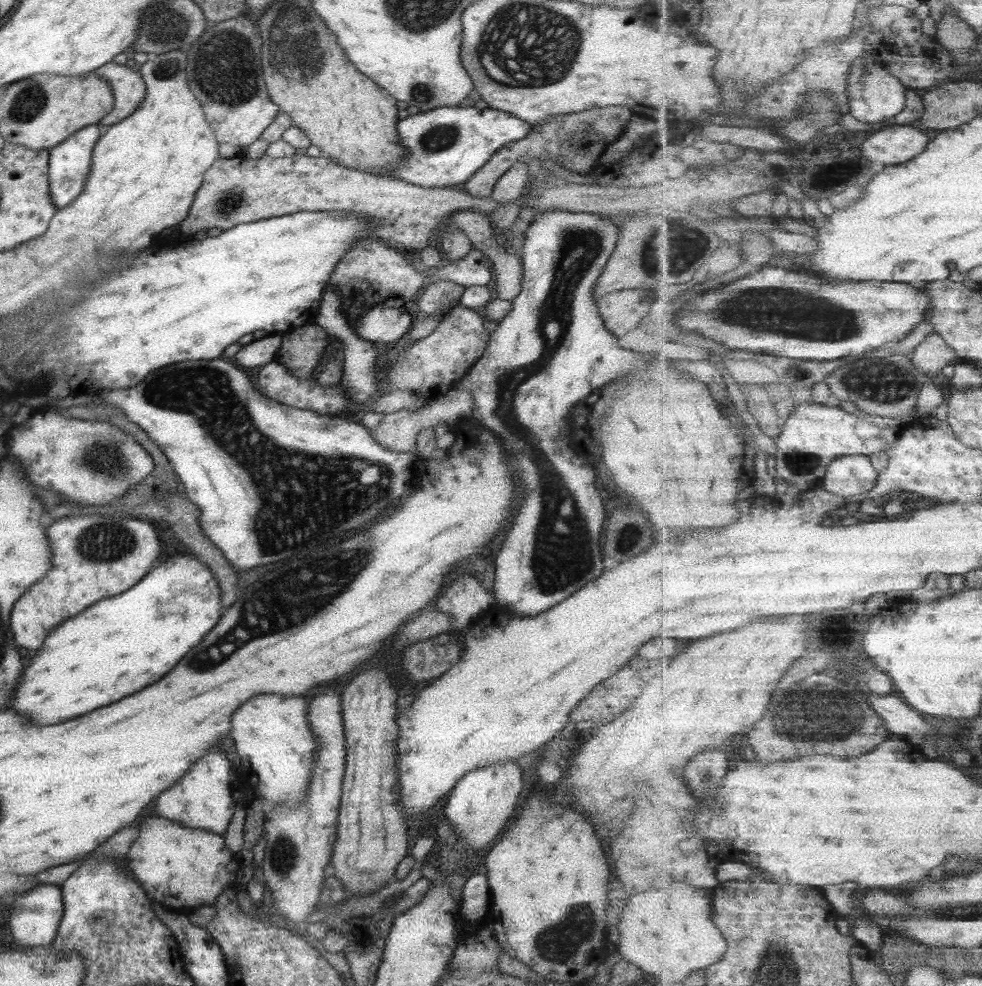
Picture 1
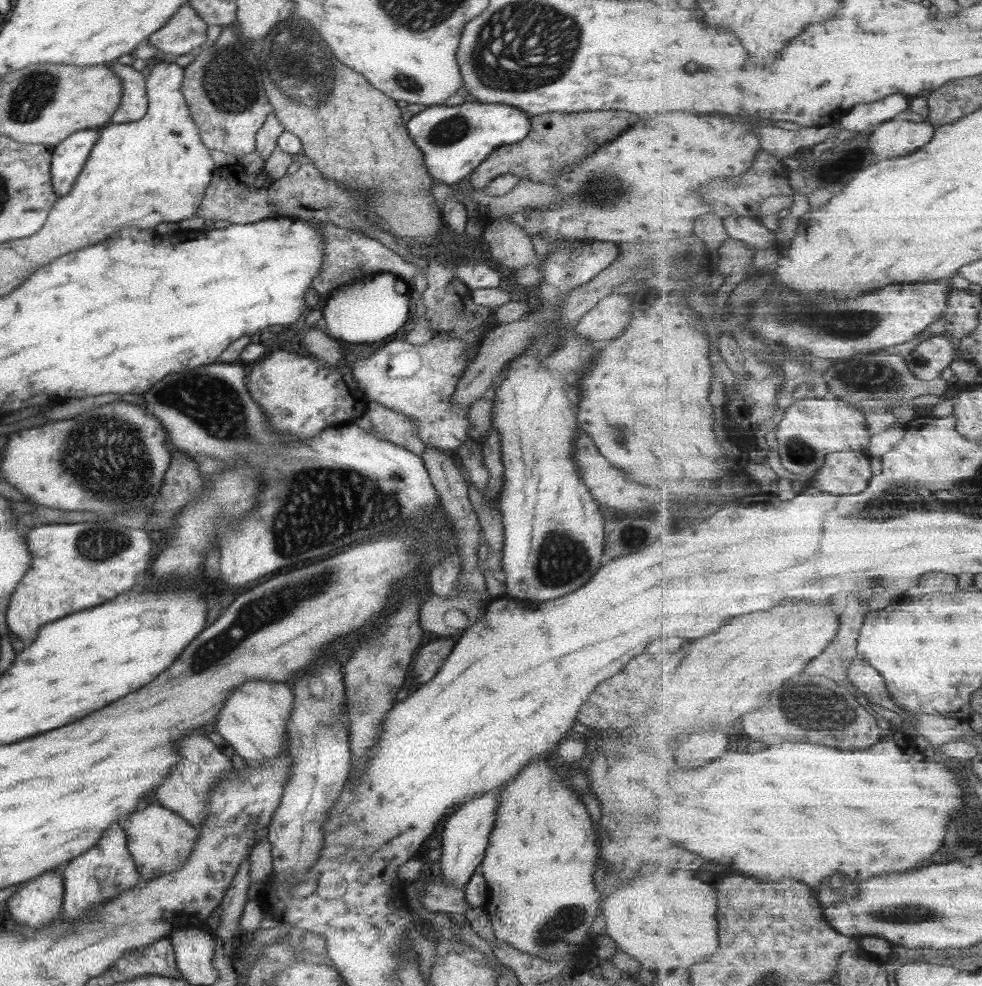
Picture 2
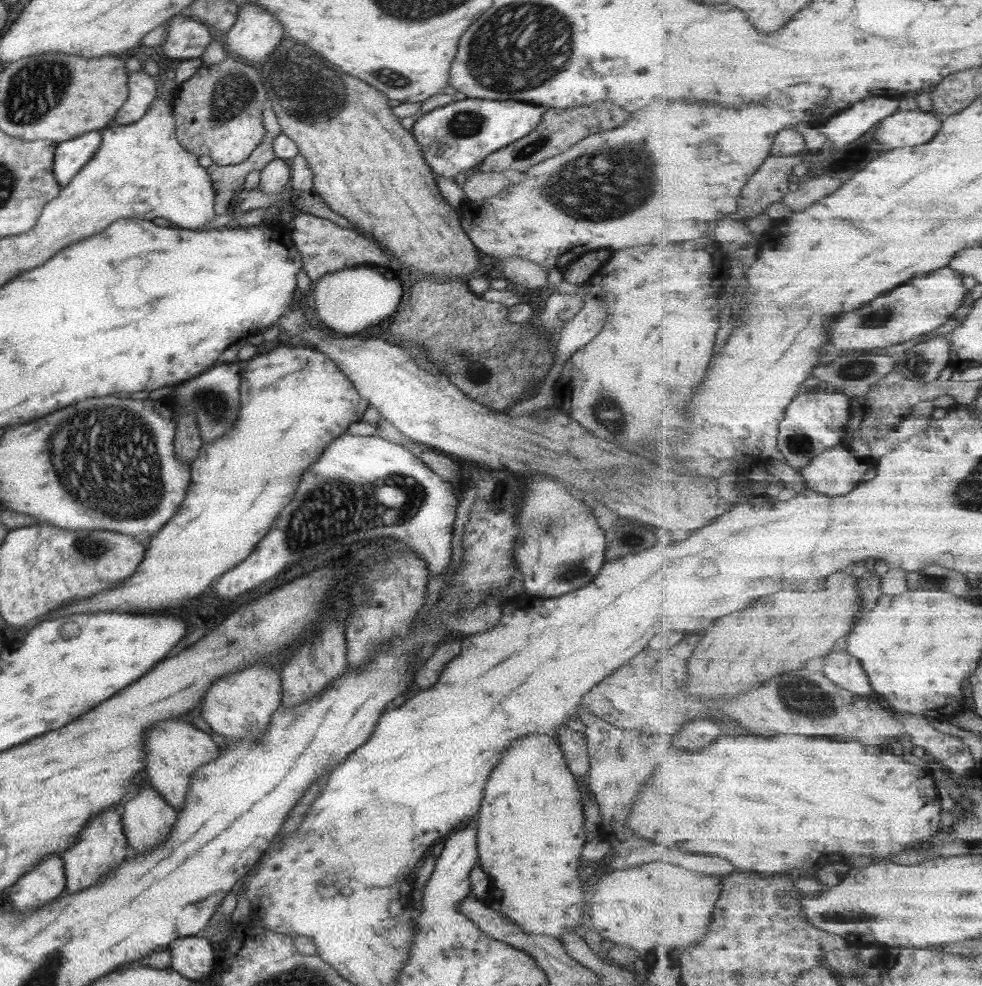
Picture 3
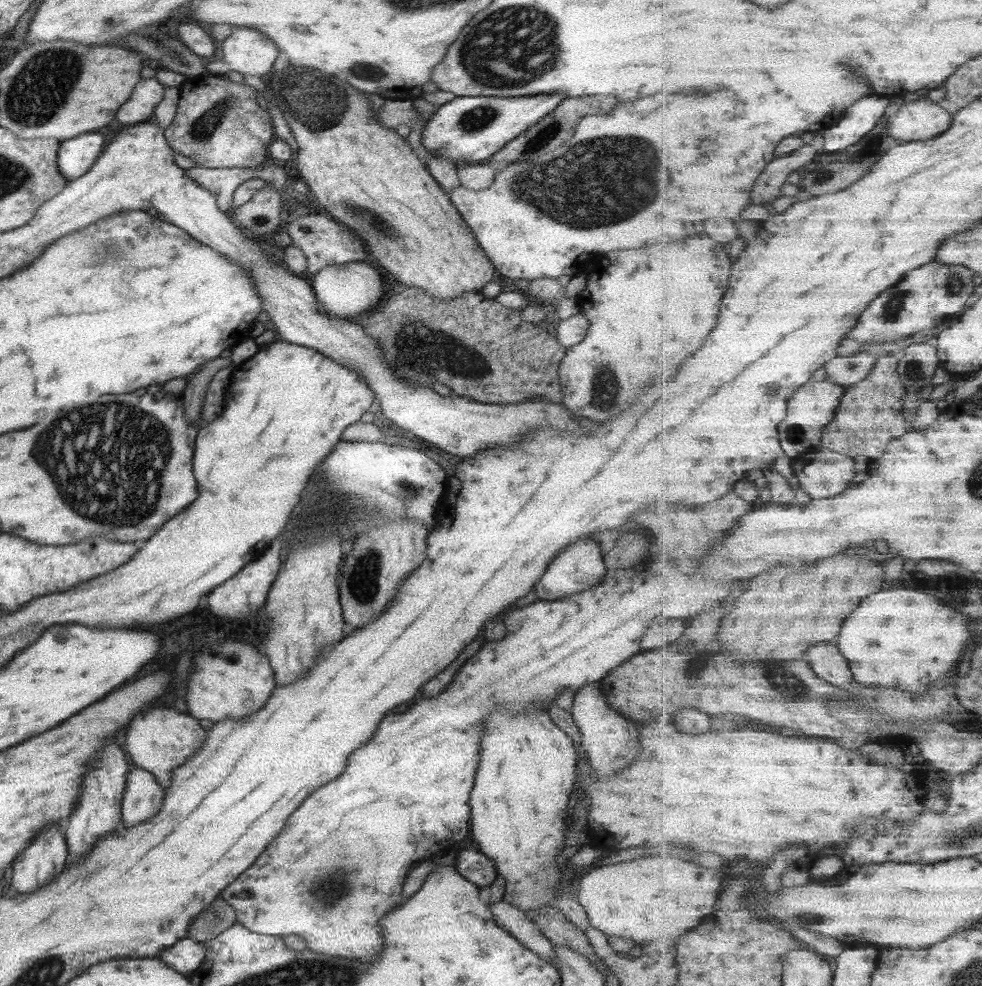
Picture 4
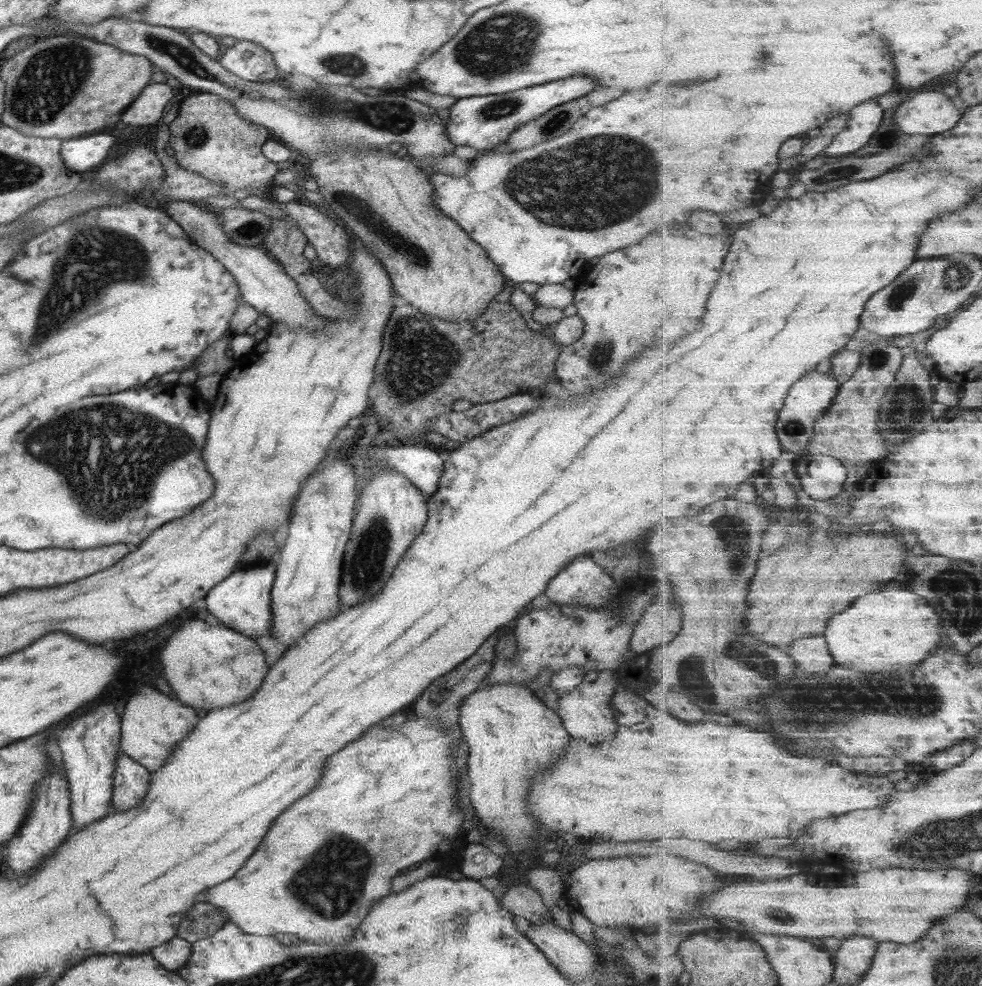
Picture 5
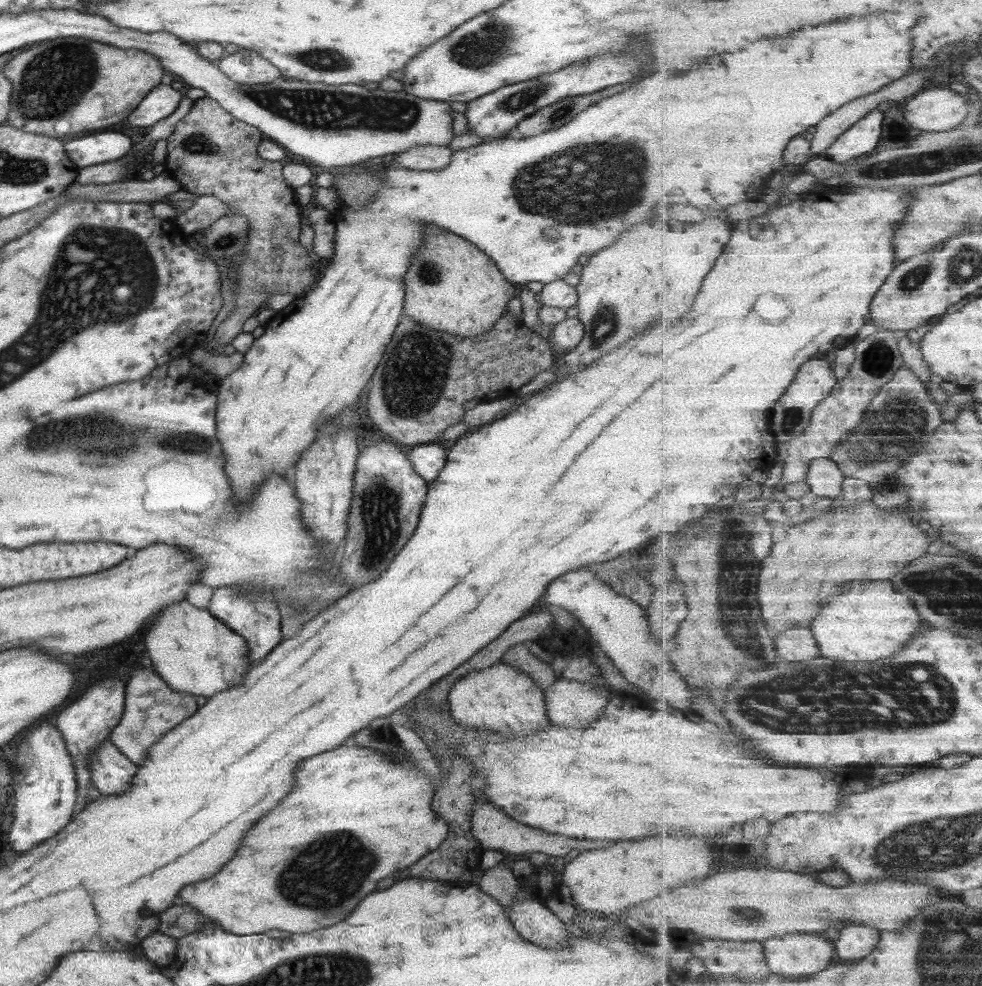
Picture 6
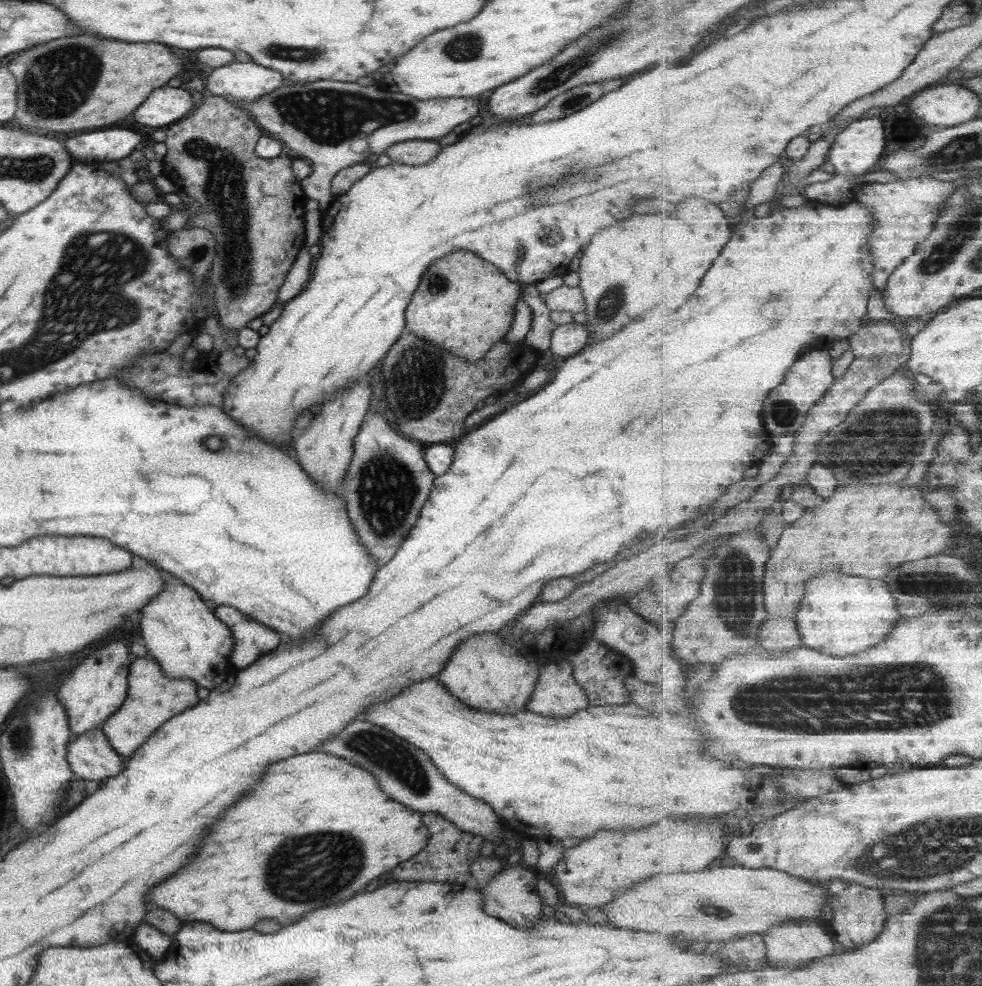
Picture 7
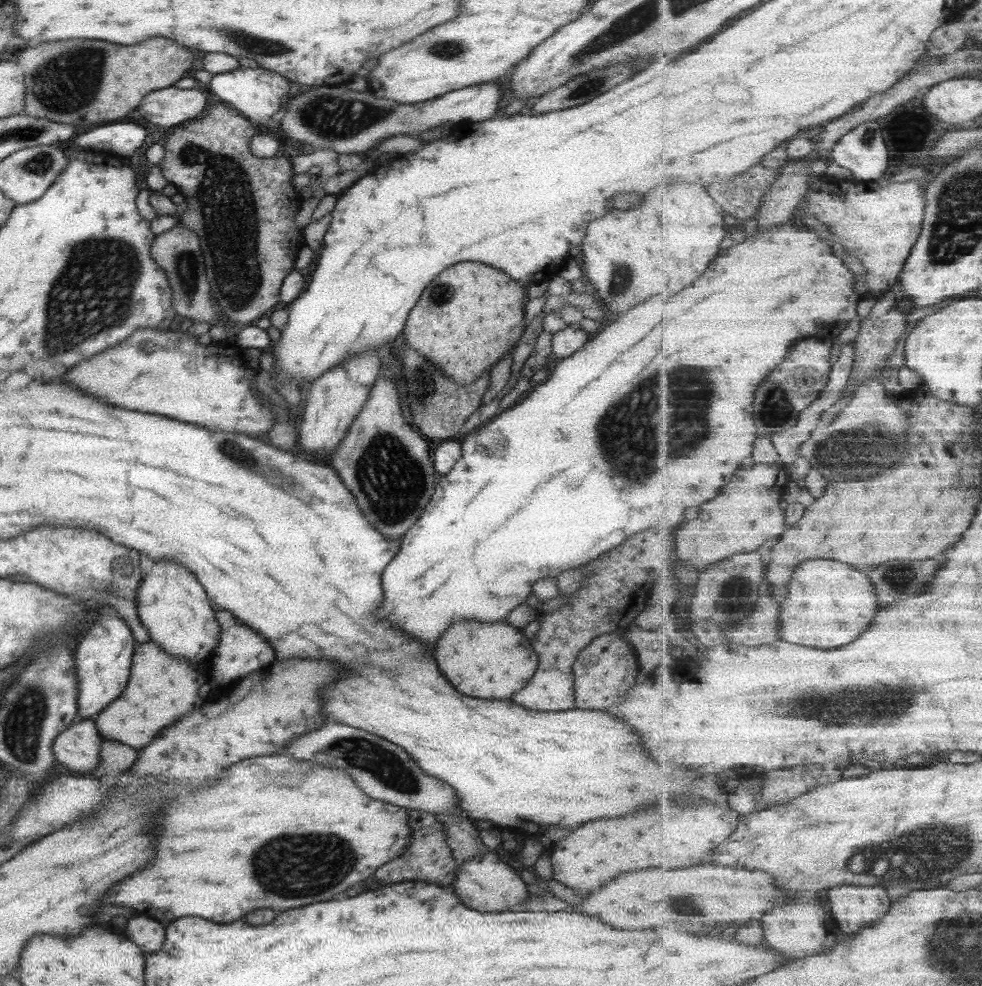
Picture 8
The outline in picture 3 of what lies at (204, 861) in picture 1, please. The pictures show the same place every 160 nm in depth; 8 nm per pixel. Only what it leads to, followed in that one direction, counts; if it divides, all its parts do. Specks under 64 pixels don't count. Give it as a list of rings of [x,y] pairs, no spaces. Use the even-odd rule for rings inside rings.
[[[147,783],[141,786],[143,788],[139,788],[138,793],[124,804],[120,820],[123,836],[129,848],[135,850],[135,854],[159,846],[161,838],[169,836],[169,830],[176,821],[177,813],[174,807],[169,806]]]

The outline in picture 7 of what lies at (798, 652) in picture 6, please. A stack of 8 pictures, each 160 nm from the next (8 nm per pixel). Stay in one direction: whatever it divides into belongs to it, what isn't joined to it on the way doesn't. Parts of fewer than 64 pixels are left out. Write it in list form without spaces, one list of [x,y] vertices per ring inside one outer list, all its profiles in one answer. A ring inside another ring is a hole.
[[[769,618],[763,626],[761,632],[761,646],[771,650],[771,652],[781,652],[781,650],[793,650],[799,648],[801,634],[797,630],[795,620],[791,618]]]

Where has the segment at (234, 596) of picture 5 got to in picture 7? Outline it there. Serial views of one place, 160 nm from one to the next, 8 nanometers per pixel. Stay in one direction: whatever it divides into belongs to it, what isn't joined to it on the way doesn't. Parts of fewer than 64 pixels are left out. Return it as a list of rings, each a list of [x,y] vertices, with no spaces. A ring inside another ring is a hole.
[[[216,606],[213,613],[230,630],[234,643],[229,662],[235,668],[249,666],[265,652],[273,650],[281,640],[277,632],[230,606]]]

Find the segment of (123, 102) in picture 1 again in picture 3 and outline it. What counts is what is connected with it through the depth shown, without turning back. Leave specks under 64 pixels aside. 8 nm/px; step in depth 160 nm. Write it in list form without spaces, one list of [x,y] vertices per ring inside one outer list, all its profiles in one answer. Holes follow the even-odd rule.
[[[142,71],[128,72],[126,83],[127,98],[113,117],[113,122],[123,125],[137,122],[145,114],[149,103],[157,96],[156,84],[152,80],[152,76],[148,76]]]

